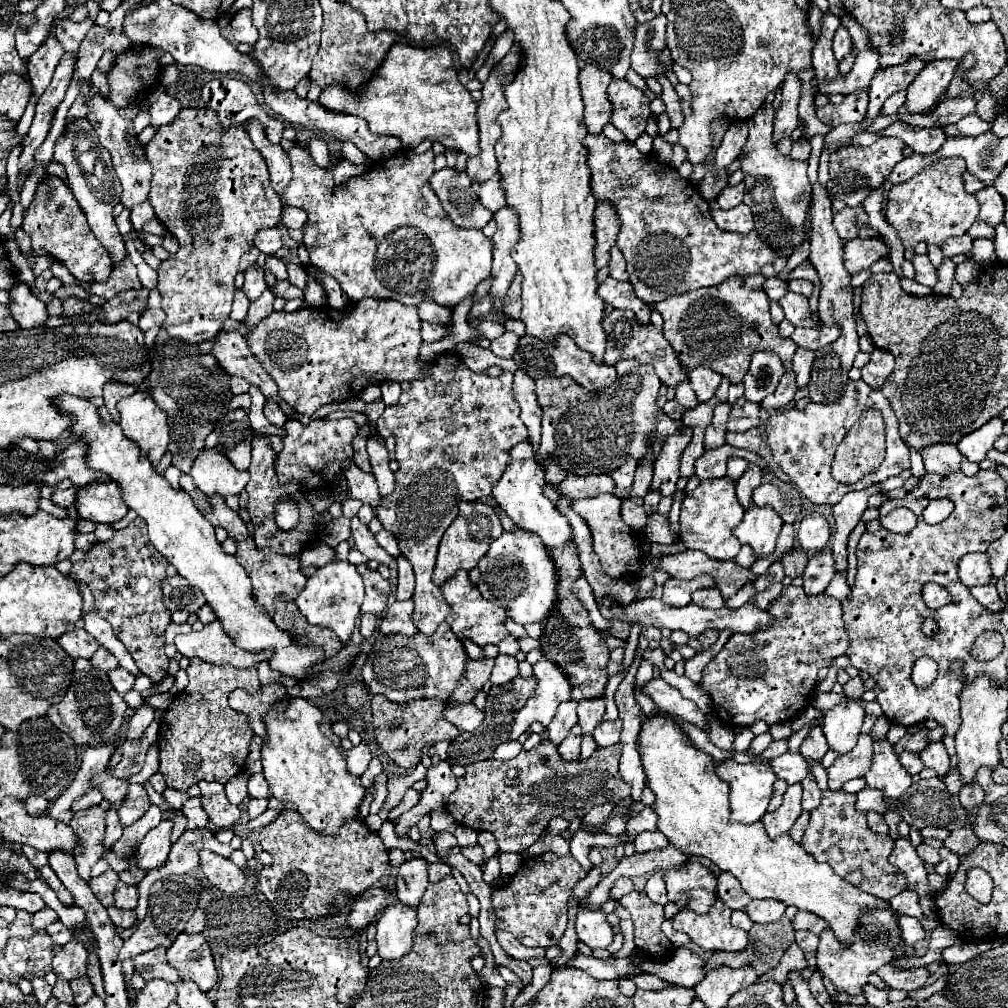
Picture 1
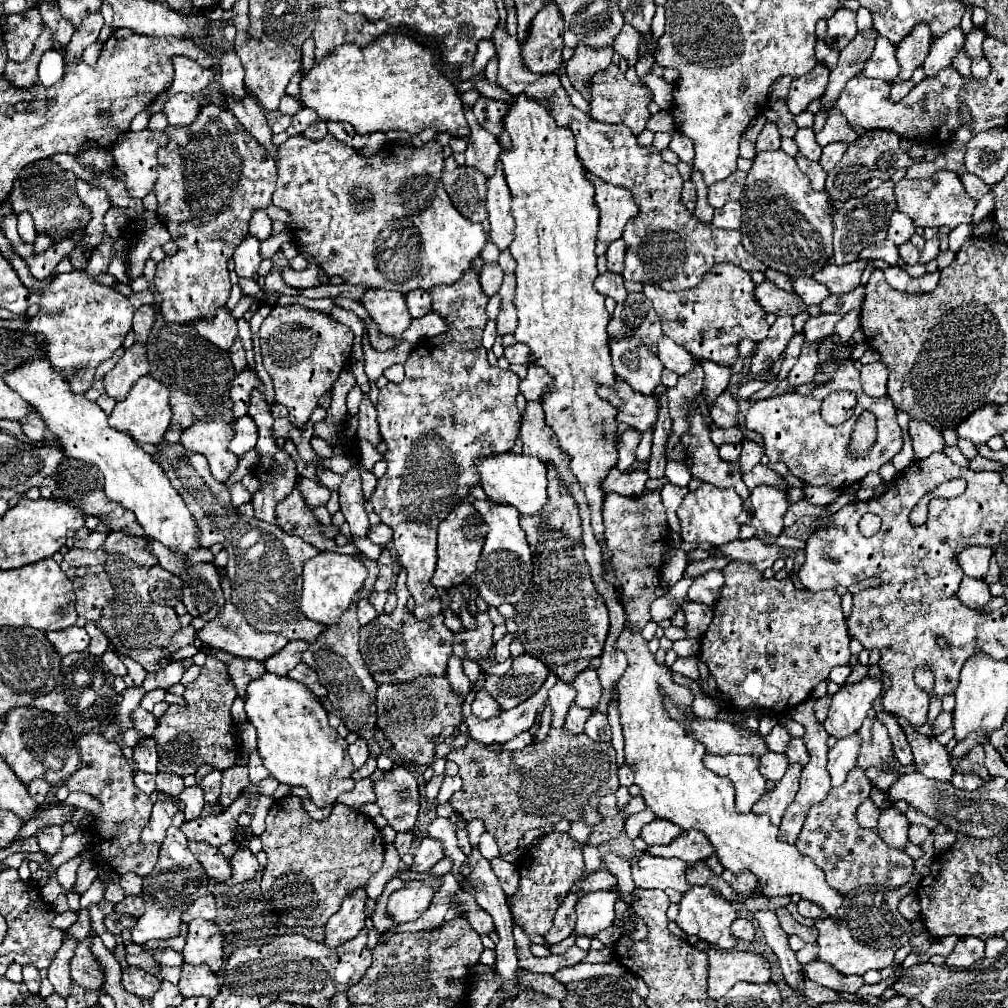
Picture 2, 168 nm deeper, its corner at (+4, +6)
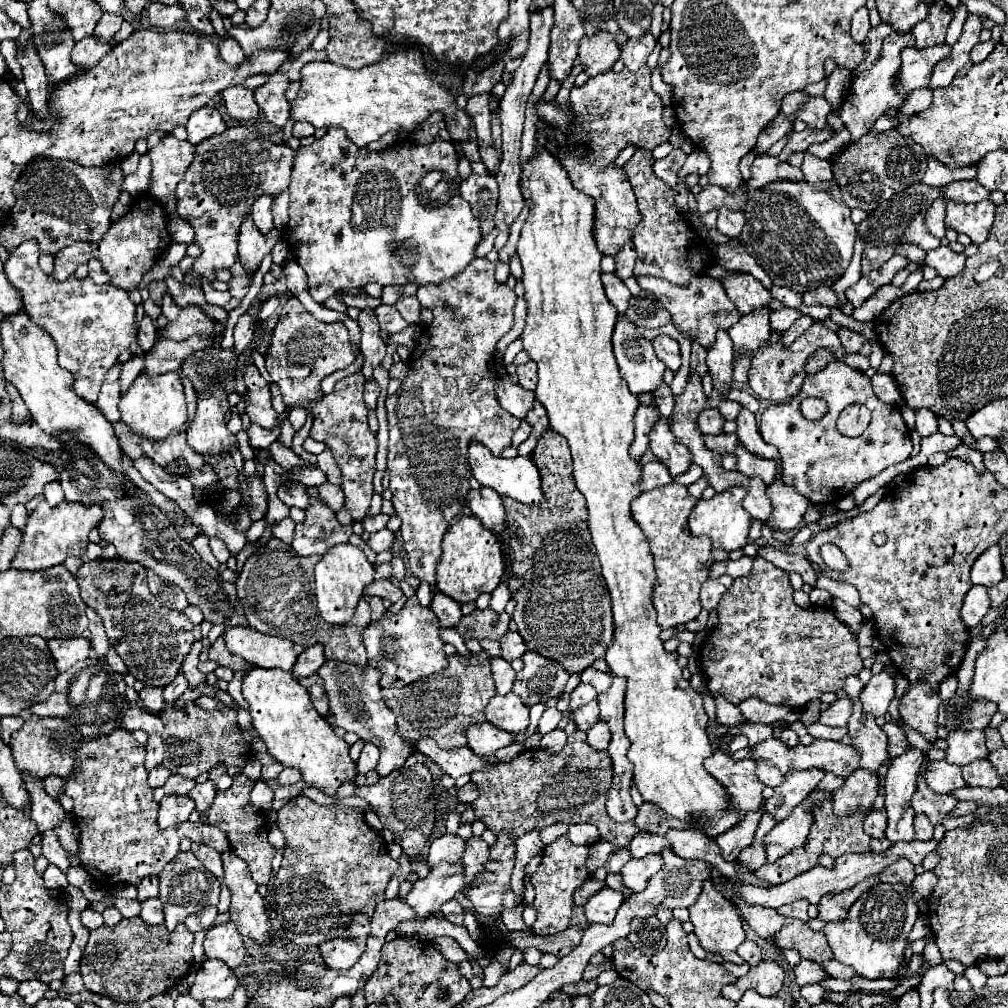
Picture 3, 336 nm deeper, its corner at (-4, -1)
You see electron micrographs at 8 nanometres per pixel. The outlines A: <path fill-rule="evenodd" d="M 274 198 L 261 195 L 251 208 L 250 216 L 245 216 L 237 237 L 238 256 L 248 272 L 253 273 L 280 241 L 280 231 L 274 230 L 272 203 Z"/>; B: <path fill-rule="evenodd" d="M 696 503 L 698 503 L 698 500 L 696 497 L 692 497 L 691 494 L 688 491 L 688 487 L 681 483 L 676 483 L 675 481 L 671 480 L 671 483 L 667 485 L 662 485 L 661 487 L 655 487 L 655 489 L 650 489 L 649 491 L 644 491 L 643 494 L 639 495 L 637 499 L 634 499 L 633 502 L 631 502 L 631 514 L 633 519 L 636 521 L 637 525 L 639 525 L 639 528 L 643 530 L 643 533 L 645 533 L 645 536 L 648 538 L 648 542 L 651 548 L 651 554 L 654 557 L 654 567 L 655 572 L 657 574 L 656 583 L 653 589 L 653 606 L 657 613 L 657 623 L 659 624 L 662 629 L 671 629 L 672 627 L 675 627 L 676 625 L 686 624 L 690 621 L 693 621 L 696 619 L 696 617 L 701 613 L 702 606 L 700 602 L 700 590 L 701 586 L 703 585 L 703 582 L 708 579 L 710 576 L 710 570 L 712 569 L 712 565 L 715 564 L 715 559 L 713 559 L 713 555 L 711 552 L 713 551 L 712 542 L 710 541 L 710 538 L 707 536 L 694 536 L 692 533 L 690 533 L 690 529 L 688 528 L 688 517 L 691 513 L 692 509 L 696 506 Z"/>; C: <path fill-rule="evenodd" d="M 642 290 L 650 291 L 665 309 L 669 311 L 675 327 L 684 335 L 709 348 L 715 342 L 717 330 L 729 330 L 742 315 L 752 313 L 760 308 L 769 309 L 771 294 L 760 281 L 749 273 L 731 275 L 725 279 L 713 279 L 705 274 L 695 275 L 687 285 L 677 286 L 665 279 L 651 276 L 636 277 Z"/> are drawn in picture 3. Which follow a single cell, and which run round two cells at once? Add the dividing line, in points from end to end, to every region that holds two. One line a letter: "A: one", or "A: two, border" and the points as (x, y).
A: two, border (250, 215), (253, 224), (261, 232), (265, 233), (273, 230)
B: one
C: two, border (719, 279), (726, 296), (741, 315)

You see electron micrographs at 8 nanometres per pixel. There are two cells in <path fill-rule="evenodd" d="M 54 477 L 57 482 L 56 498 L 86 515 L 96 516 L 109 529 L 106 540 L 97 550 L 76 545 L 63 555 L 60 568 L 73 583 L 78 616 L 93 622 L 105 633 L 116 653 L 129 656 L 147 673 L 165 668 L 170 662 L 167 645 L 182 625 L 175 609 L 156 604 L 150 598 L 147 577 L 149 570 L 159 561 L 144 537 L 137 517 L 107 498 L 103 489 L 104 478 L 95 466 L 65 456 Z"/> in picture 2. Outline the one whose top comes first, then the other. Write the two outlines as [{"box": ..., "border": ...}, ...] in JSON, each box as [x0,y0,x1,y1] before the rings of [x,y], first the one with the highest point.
[{"box":[54,457,144,535],"border":[[[64,457],[60,467],[54,475],[57,482],[56,498],[69,503],[72,508],[78,508],[86,515],[96,516],[98,520],[108,526],[109,531],[123,531],[130,535],[144,535],[144,530],[137,523],[137,517],[133,512],[123,508],[121,504],[107,498],[103,489],[104,478],[97,467]]]},{"box":[60,531,182,673],"border":[[[109,531],[102,546],[94,551],[83,549],[79,545],[71,547],[69,552],[63,555],[60,564],[61,570],[73,583],[78,616],[93,622],[94,626],[105,633],[116,653],[129,656],[147,673],[157,672],[169,664],[170,653],[167,651],[167,645],[173,634],[182,628],[175,609],[156,604],[150,598],[147,577],[149,570],[158,564],[159,561],[150,548],[150,542],[144,535],[130,535],[123,531]]]}]

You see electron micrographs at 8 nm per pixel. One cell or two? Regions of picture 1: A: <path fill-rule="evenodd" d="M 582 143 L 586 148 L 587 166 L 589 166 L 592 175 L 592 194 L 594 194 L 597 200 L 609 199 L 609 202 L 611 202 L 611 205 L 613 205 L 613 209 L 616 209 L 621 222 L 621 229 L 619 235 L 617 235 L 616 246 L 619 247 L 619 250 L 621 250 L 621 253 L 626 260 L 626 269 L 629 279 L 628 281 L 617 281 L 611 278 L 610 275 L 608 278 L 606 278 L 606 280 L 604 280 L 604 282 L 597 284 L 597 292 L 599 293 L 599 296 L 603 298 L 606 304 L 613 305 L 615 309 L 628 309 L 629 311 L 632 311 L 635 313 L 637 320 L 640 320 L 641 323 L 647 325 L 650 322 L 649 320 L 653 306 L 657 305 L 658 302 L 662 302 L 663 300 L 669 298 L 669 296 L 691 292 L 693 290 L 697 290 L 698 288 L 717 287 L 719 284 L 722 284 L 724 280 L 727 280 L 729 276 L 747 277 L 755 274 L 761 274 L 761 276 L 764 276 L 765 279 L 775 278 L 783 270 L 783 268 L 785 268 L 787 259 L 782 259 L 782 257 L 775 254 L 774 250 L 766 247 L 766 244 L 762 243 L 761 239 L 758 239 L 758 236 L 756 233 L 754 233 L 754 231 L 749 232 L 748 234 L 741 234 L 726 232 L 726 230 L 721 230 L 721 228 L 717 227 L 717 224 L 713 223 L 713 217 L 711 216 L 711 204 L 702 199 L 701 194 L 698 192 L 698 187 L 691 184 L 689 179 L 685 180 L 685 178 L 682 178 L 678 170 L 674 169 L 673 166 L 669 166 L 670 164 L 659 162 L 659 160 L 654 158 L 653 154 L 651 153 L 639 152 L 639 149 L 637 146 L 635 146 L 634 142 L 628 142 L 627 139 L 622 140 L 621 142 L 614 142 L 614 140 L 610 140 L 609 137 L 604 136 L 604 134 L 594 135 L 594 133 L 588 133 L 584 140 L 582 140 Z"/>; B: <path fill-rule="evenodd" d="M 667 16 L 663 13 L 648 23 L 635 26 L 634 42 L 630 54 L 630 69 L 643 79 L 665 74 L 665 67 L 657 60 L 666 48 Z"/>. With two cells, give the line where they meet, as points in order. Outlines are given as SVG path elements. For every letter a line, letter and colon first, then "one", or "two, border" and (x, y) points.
A: two, border (629, 281), (633, 293), (652, 306)
B: one

